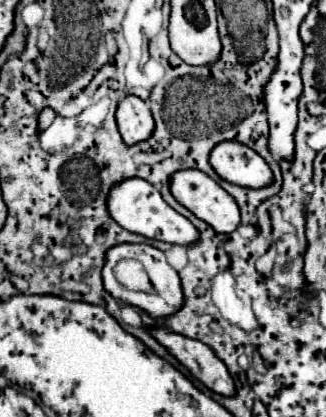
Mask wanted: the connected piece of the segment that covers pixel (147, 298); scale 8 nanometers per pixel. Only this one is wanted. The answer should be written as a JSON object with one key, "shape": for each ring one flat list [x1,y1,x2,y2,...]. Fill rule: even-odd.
{"shape":[[115,244,113,248,109,248,105,252,105,266,103,266,103,282,105,282,105,290,117,298,119,302,127,302,127,304,133,304,133,306,139,306,139,308,145,308,151,316,155,318,167,318,171,316,175,310,181,308,183,304,183,290,181,290,181,282,179,282,179,276,177,272,169,266,165,254,149,244],[119,258,135,258,143,264,149,280,151,280,151,286,155,288,155,294,137,294,137,292,131,292,131,290,125,290,113,276,113,266]]}

